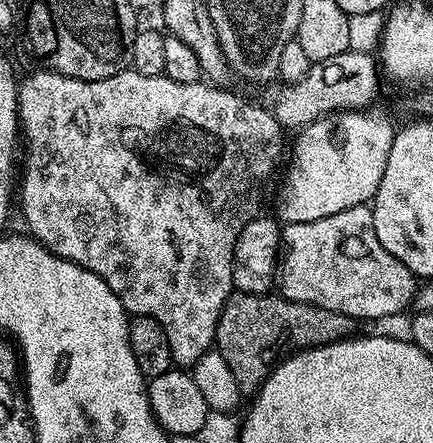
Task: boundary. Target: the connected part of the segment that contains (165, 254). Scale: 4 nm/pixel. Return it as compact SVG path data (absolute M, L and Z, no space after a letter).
M36 70L30 74L26 80L22 79L17 85L17 114L19 117L19 126L23 131L23 140L29 143L29 149L25 152L25 173L19 176L19 192L21 188L21 212L25 215L25 224L34 240L38 240L48 252L54 252L59 258L75 262L79 266L83 266L87 270L91 270L99 278L103 278L103 282L107 282L107 286L111 286L111 290L121 299L121 303L125 305L126 313L133 316L150 316L155 318L155 322L159 322L159 326L163 326L163 330L167 334L167 342L171 346L171 358L174 365L181 370L192 369L192 366L204 352L210 351L214 347L217 338L217 323L221 317L223 306L229 301L233 287L233 251L235 250L235 242L239 238L239 234L243 234L243 226L247 226L247 222L251 222L262 211L261 195L265 192L265 183L269 180L269 175L277 168L277 163L281 160L281 147L284 146L285 140L281 123L274 118L272 112L260 103L252 104L249 100L244 100L241 96L236 96L233 92L221 88L225 86L214 86L209 82L200 84L184 84L183 82L175 82L171 78L167 78L164 74L160 76L148 76L147 74L139 74L132 70L126 70L115 74L111 78L103 78L102 80L76 80L75 78L67 78L63 74L52 70Z

